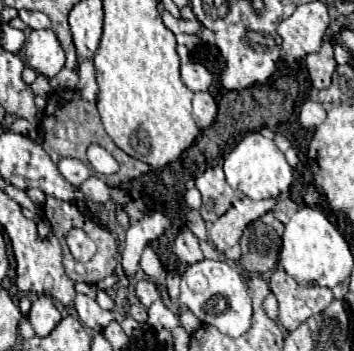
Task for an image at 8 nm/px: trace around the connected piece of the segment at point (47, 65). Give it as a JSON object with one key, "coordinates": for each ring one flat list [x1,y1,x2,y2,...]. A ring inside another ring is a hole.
{"coordinates":[[52,29,32,31,24,45,24,57,34,71,46,77,56,75,64,67,64,61,66,61,64,51,58,43,58,37]]}

